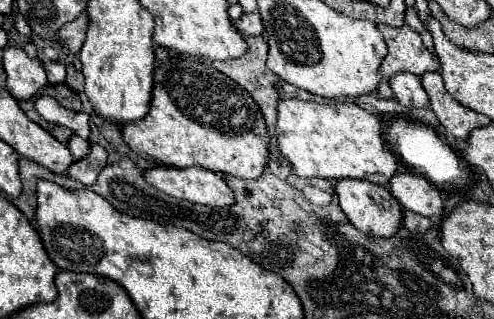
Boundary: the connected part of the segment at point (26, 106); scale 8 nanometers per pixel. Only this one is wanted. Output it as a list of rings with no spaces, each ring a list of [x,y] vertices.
[[[33,96],[33,98],[29,98],[29,100],[25,100],[25,102],[19,102],[19,106],[23,108],[23,112],[31,118],[31,120],[35,120],[37,124],[41,122],[41,116],[37,114],[37,110],[35,110],[35,100],[37,100],[39,96]]]

